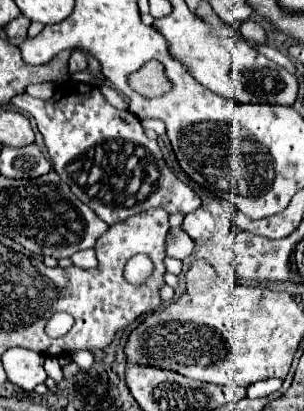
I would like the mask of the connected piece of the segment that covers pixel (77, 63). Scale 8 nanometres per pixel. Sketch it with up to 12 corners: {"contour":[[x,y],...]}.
{"contour":[[73,51],[69,57],[69,73],[87,69],[87,55]]}

